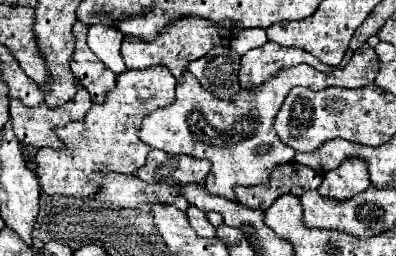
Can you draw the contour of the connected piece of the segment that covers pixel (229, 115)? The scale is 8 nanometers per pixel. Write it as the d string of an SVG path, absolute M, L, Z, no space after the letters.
M364 45L358 51L354 51L350 63L342 69L320 73L310 65L296 65L280 71L280 75L276 75L268 83L262 83L262 87L240 89L232 99L212 97L198 83L198 79L192 73L188 73L182 79L182 83L176 87L176 101L168 107L154 111L152 115L148 115L148 119L144 119L140 129L140 139L148 143L152 149L160 149L172 155L186 153L194 159L210 161L212 169L204 183L208 193L236 201L236 193L234 193L236 187L265 183L280 163L294 161L292 147L284 145L272 127L272 121L292 87L304 85L310 89L326 89L326 87L356 89L370 85L378 69L380 65L376 51L370 45Z

